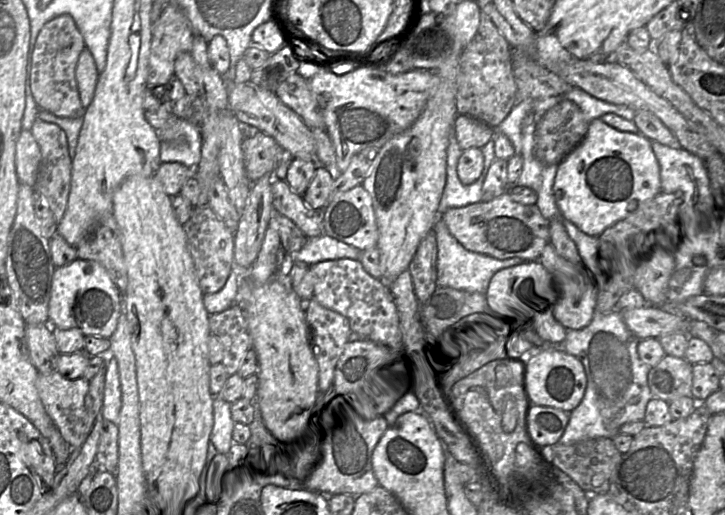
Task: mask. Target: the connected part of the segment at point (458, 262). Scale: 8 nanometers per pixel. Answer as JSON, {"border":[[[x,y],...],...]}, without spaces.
{"border":[[[440,216],[434,224],[433,231],[437,244],[436,288],[449,287],[474,294],[485,294],[492,277],[499,270],[524,263],[540,262],[521,258],[499,260],[488,255],[468,251],[450,234]]]}

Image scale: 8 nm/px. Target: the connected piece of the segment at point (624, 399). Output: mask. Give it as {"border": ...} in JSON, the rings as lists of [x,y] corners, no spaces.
{"border":[[[620,310],[597,313],[585,328],[567,329],[567,335],[560,345],[532,346],[536,350],[557,350],[573,355],[584,366],[587,387],[580,404],[570,412],[569,422],[558,441],[571,445],[576,442],[595,439],[614,439],[622,425],[628,422],[644,421],[646,406],[653,398],[648,386],[650,368],[643,363],[637,347],[639,339],[627,328]]]}

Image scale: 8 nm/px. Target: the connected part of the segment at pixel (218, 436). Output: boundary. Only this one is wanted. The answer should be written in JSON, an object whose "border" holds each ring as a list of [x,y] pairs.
{"border":[[[221,398],[213,400],[213,428],[210,445],[217,455],[226,456],[234,446],[232,433],[234,421],[231,416],[231,404]]]}

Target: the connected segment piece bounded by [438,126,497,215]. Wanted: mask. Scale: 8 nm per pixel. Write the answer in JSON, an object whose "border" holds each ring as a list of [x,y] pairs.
{"border":[[[453,126],[447,148],[446,184],[438,206],[438,214],[441,215],[451,208],[460,208],[482,201],[482,186],[490,166],[497,159],[493,138],[481,150],[484,156],[484,166],[480,177],[470,185],[462,184],[457,175],[457,164],[463,150],[456,140]]]}

